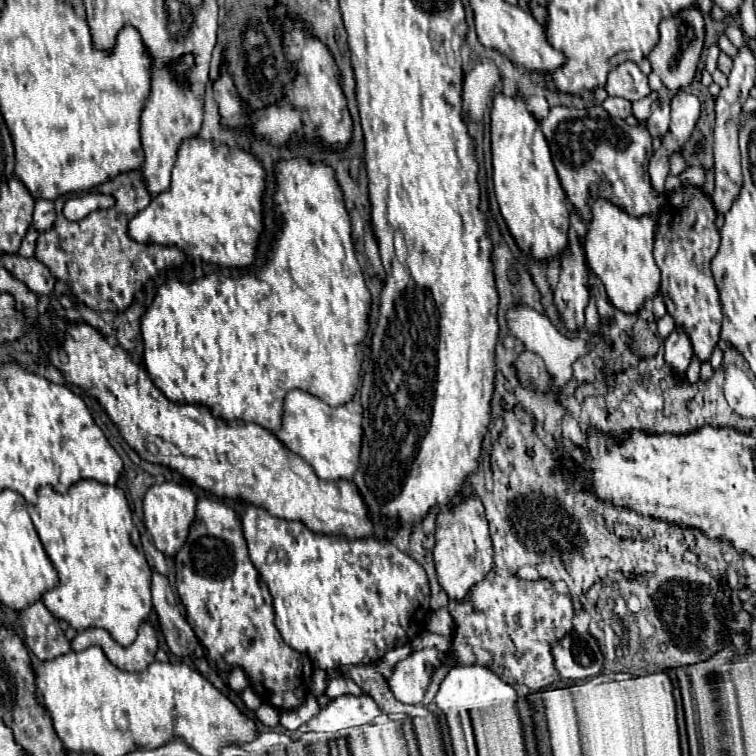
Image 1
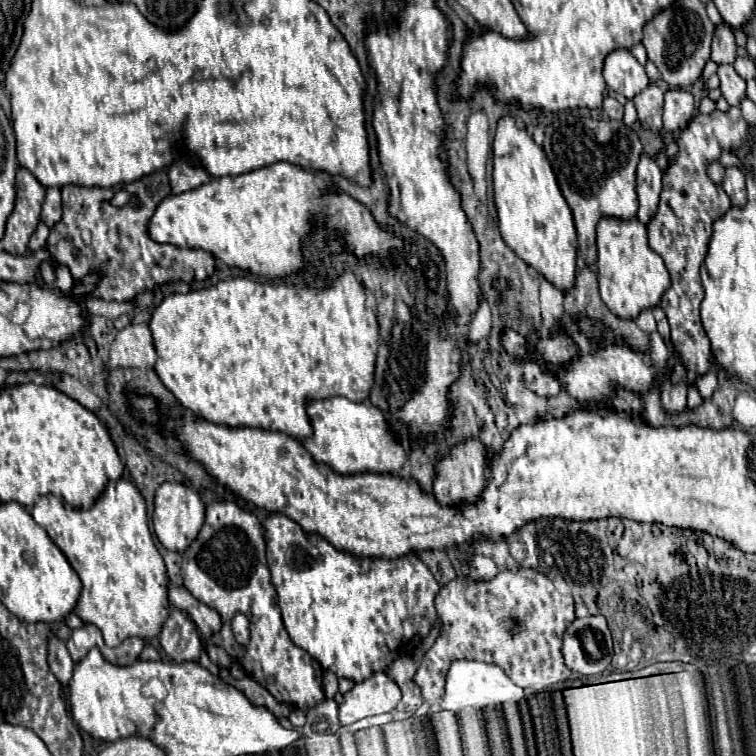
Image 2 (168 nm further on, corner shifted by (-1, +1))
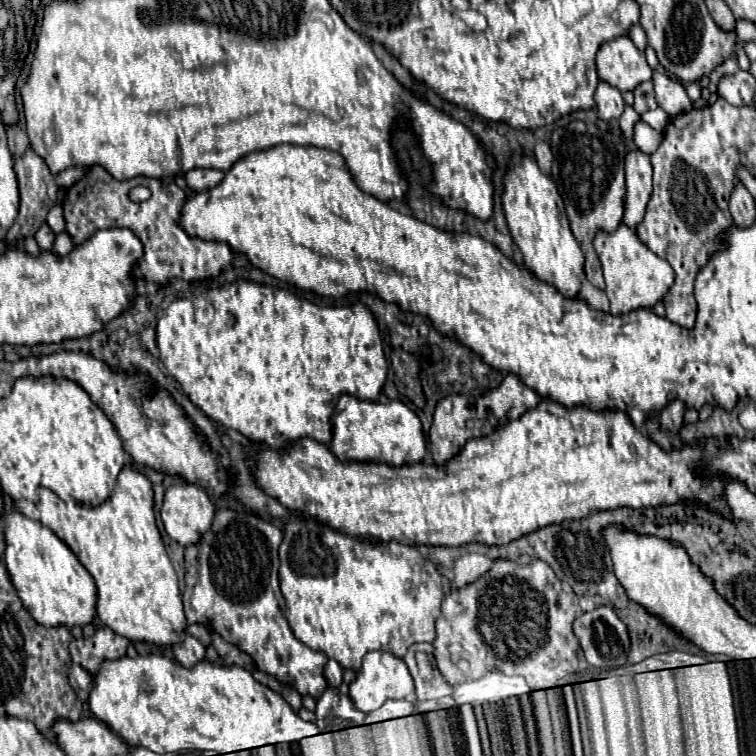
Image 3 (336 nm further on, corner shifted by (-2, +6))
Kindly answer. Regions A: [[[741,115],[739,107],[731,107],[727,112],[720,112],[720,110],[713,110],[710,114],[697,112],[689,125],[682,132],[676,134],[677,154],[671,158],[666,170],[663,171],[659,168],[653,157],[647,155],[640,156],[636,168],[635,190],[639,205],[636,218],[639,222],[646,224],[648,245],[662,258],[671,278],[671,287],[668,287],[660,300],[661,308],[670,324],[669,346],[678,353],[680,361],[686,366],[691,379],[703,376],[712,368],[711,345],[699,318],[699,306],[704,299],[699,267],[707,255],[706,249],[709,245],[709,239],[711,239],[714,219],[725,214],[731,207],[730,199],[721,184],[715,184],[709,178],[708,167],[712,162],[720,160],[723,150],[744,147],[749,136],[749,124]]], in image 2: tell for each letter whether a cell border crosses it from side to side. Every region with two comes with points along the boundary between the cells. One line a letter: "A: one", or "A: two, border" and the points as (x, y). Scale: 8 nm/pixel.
A: two, border (664, 171), (661, 179), (658, 204), (646, 224)

